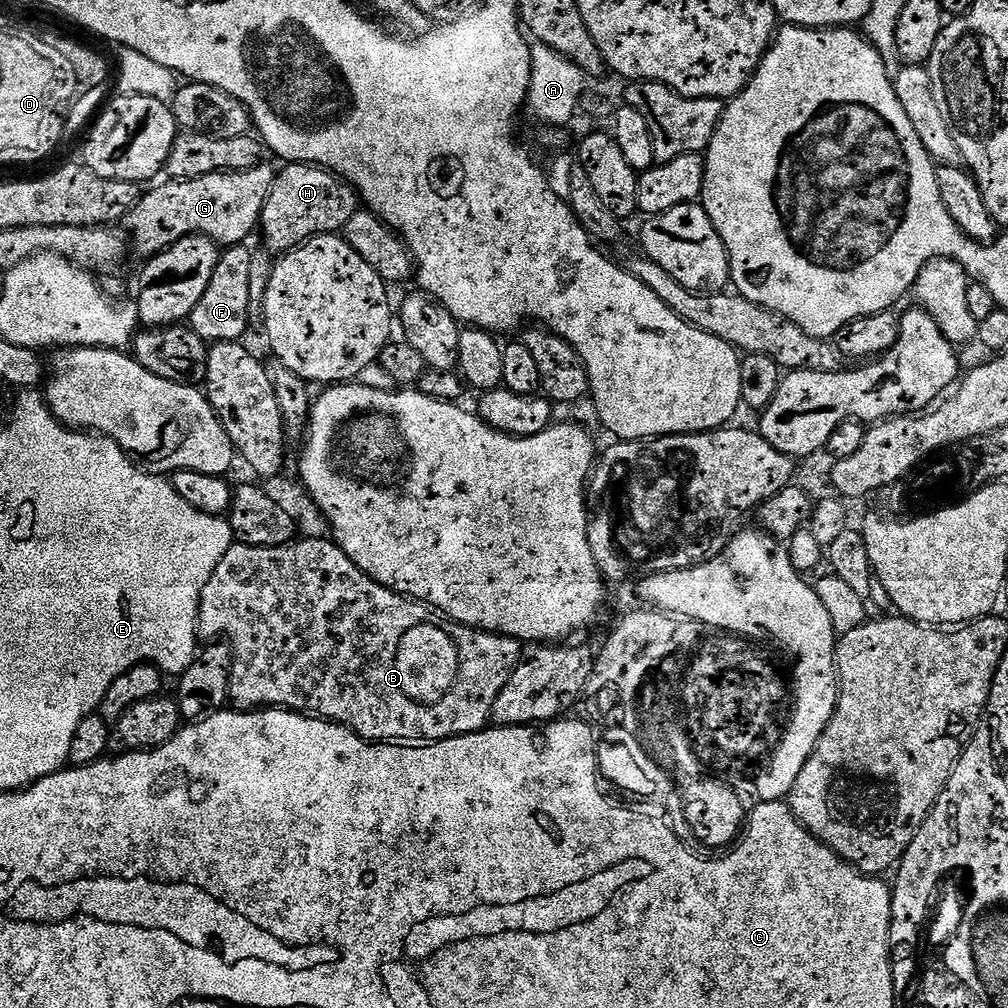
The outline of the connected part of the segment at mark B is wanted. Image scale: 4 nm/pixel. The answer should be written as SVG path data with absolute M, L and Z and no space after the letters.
M331 539L299 540L277 548L259 548L253 544L233 543L232 548L226 550L222 562L218 562L214 574L210 574L210 582L206 582L202 590L198 632L203 639L205 636L205 641L208 642L223 638L232 648L232 677L228 699L237 709L286 708L322 720L331 720L334 724L343 724L369 742L448 740L452 736L479 732L491 721L494 702L498 694L502 694L506 682L512 677L512 671L522 659L521 641L512 640L509 636L498 636L494 632L467 628L465 624L449 620L447 616L429 608L427 604L409 600L399 592L383 588L377 580L367 576Z

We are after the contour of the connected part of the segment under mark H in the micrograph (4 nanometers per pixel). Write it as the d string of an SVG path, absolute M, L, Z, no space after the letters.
M288 164L284 166L281 172L275 173L272 189L260 215L258 228L261 233L264 231L263 247L272 254L283 254L299 248L312 236L339 233L354 211L351 195L353 196L353 193L326 168L314 164Z

